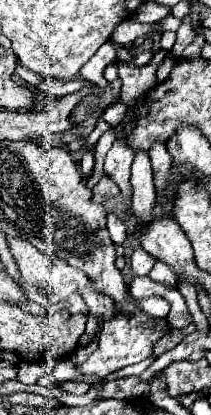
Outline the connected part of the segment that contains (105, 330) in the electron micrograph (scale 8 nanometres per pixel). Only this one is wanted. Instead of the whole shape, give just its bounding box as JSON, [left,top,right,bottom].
[76,313,162,377]

